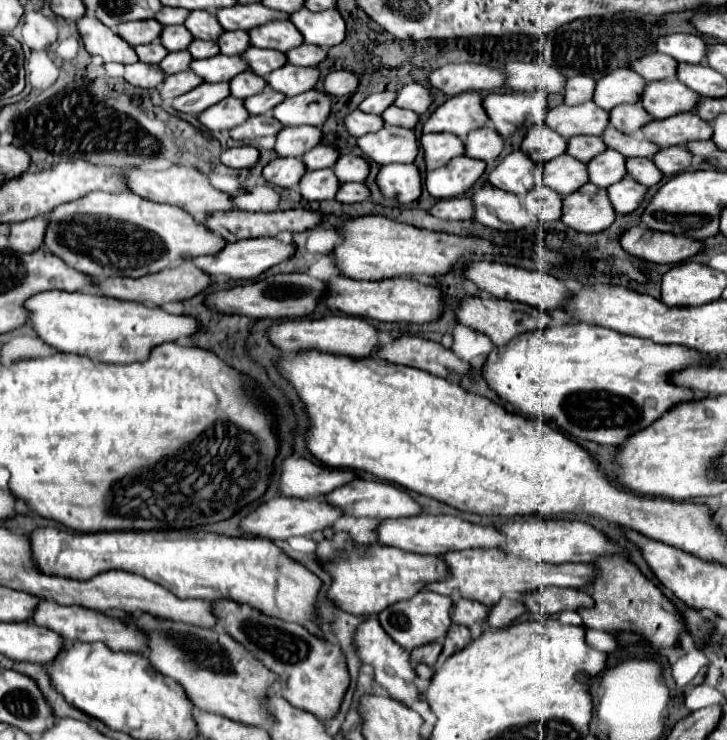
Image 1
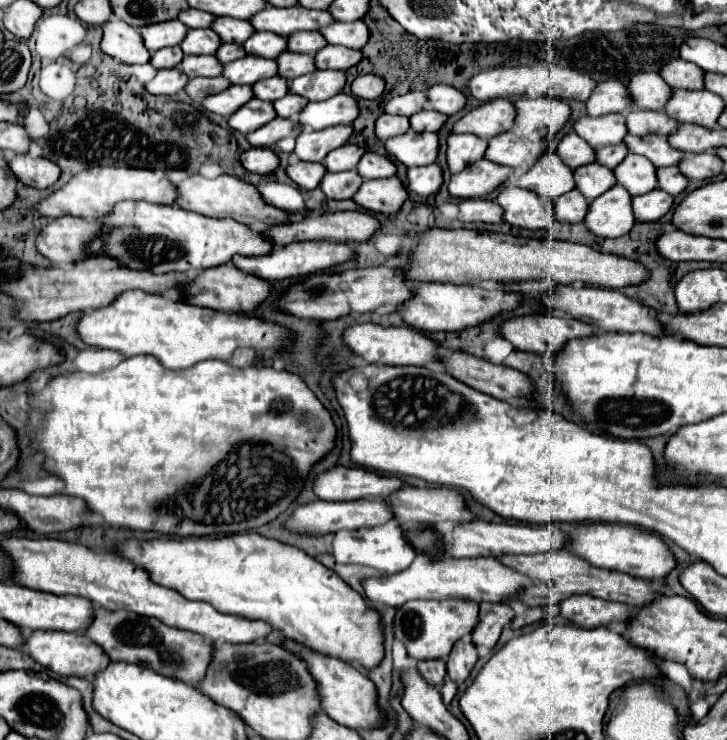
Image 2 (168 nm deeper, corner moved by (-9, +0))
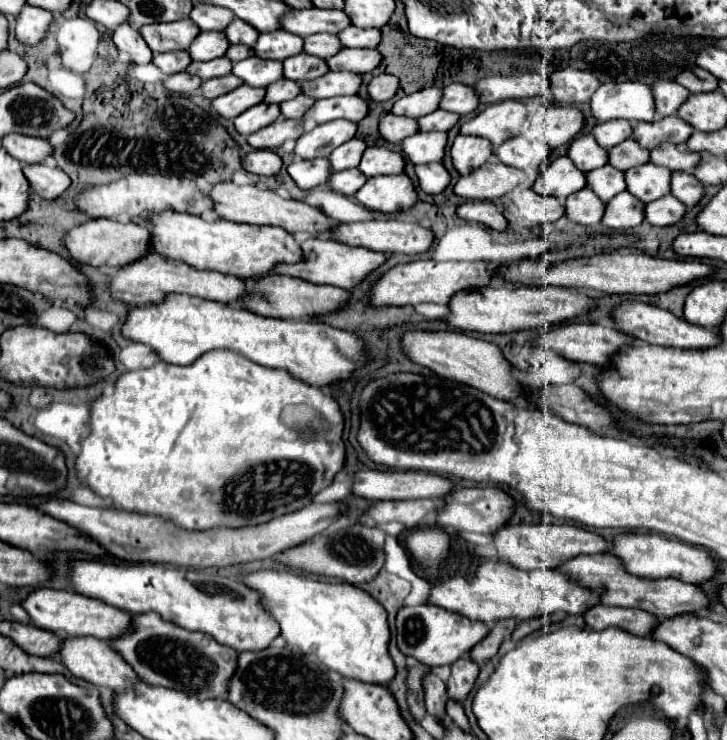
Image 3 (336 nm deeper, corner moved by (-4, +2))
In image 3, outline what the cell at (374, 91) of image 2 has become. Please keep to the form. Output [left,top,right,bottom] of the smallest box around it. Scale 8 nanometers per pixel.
[367,74,399,102]

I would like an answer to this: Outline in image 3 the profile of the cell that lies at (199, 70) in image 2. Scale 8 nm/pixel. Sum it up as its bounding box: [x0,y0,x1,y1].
[185,56,233,78]

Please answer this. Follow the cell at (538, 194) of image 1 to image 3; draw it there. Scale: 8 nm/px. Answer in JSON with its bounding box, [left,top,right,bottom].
[565,188,603,226]

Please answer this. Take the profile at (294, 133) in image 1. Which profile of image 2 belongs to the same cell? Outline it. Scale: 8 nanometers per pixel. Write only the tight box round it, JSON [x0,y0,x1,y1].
[294,126,354,162]

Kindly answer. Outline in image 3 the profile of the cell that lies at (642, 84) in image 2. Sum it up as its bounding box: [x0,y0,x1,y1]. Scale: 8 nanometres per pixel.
[651,80,689,116]

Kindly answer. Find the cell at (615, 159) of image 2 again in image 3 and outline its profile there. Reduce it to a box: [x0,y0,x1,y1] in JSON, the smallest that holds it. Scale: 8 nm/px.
[609,140,649,170]

